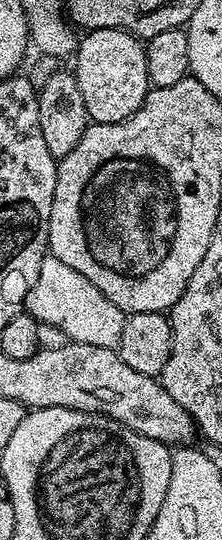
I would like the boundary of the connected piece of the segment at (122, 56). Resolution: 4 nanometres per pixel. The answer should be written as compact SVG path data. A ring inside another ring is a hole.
M90 30L79 39L74 73L92 122L121 122L138 112L150 89L144 48L145 43L127 30Z

